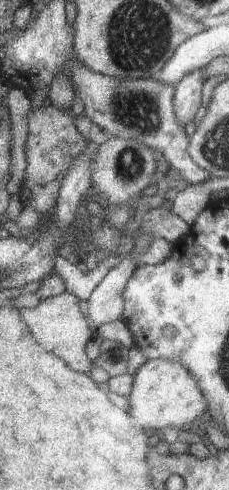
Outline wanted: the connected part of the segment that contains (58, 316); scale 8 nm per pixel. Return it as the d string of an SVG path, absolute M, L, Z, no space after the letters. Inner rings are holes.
M65 291L43 299L33 308L22 308L19 311L22 313L24 323L30 327L30 335L38 341L38 345L42 345L46 351L62 357L70 365L70 369L86 373L86 371L90 371L93 361L86 357L84 349L86 343L95 337L95 334L90 332L88 322L80 312L78 302L79 299L74 294Z

